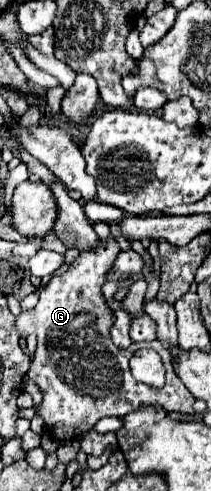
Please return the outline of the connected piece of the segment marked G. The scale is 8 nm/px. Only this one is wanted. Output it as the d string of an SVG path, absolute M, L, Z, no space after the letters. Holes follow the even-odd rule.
M105 239L95 251L81 253L69 265L67 273L55 275L45 287L37 289L37 295L39 295L37 307L33 311L23 311L17 317L17 331L21 339L29 335L37 335L37 349L31 357L31 367L27 373L39 385L43 393L43 401L41 405L35 407L35 413L43 417L45 429L49 431L49 435L57 437L61 443L81 439L103 417L123 417L131 413L133 409L139 409L141 405L159 405L165 411L177 411L185 415L195 413L191 407L195 403L195 397L189 393L189 389L185 389L185 385L181 385L181 381L177 381L177 373L173 373L171 355L165 353L161 343L149 343L149 345L133 343L129 349L117 349L109 337L109 329L113 327L113 309L105 301L103 285L107 283L107 275L109 275L109 269L113 269L113 261L117 259L117 253L119 253L119 245L115 241L105 241ZM143 347L155 349L163 359L163 365L167 369L167 381L161 389L153 389L145 383L139 383L131 375L129 359L135 351Z

